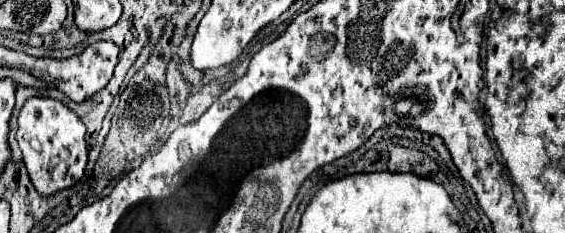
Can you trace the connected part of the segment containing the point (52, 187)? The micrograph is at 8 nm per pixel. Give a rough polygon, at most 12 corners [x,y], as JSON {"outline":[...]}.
{"outline":[[66,104],[22,106],[18,144],[34,188],[82,178],[86,126]]}

